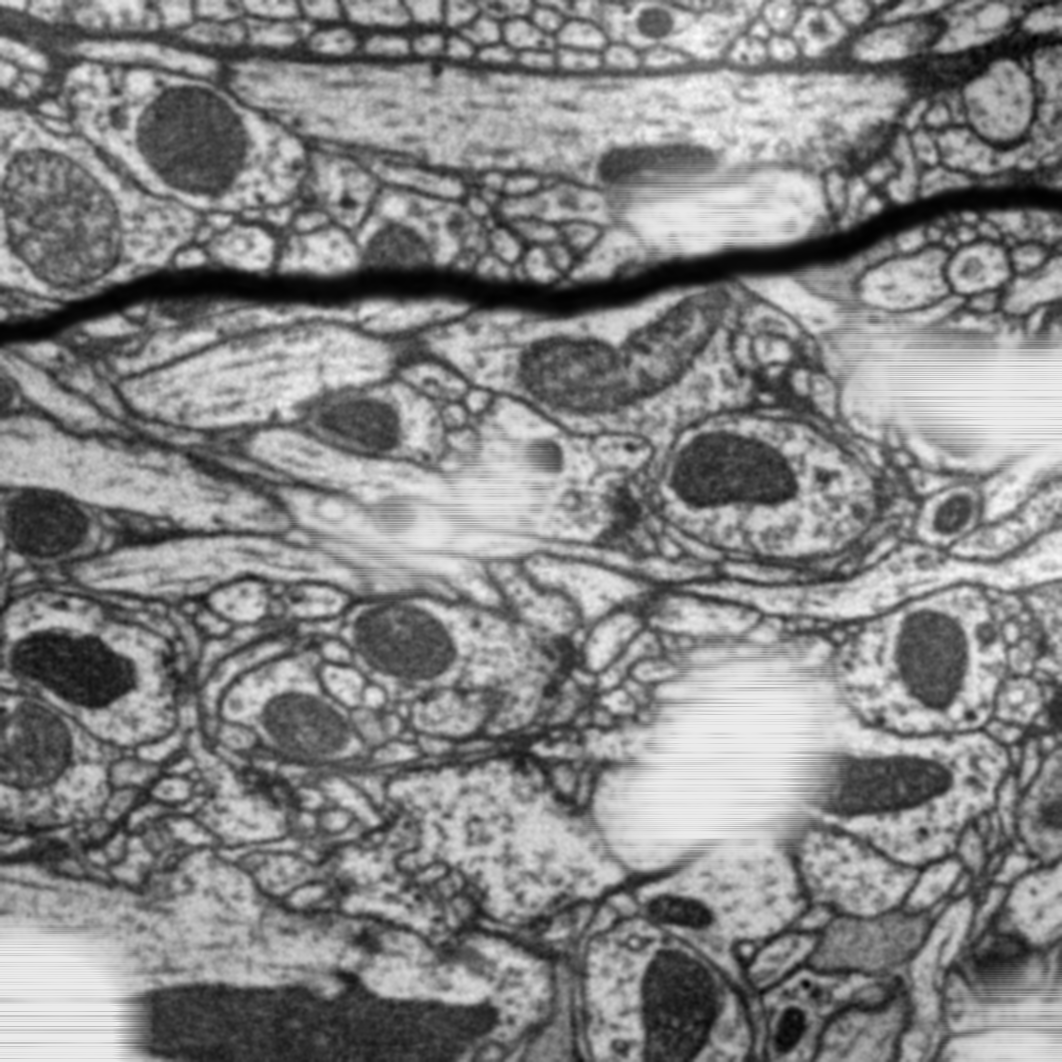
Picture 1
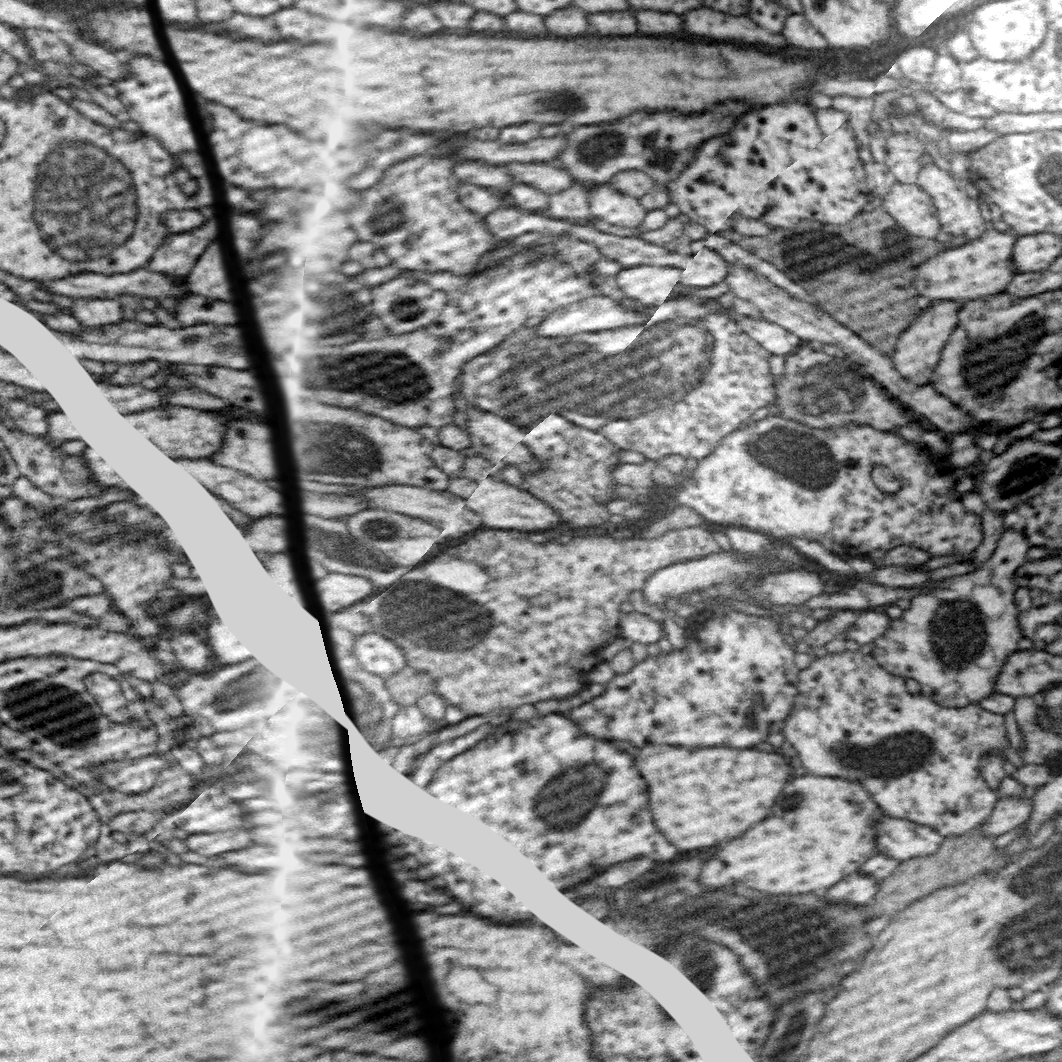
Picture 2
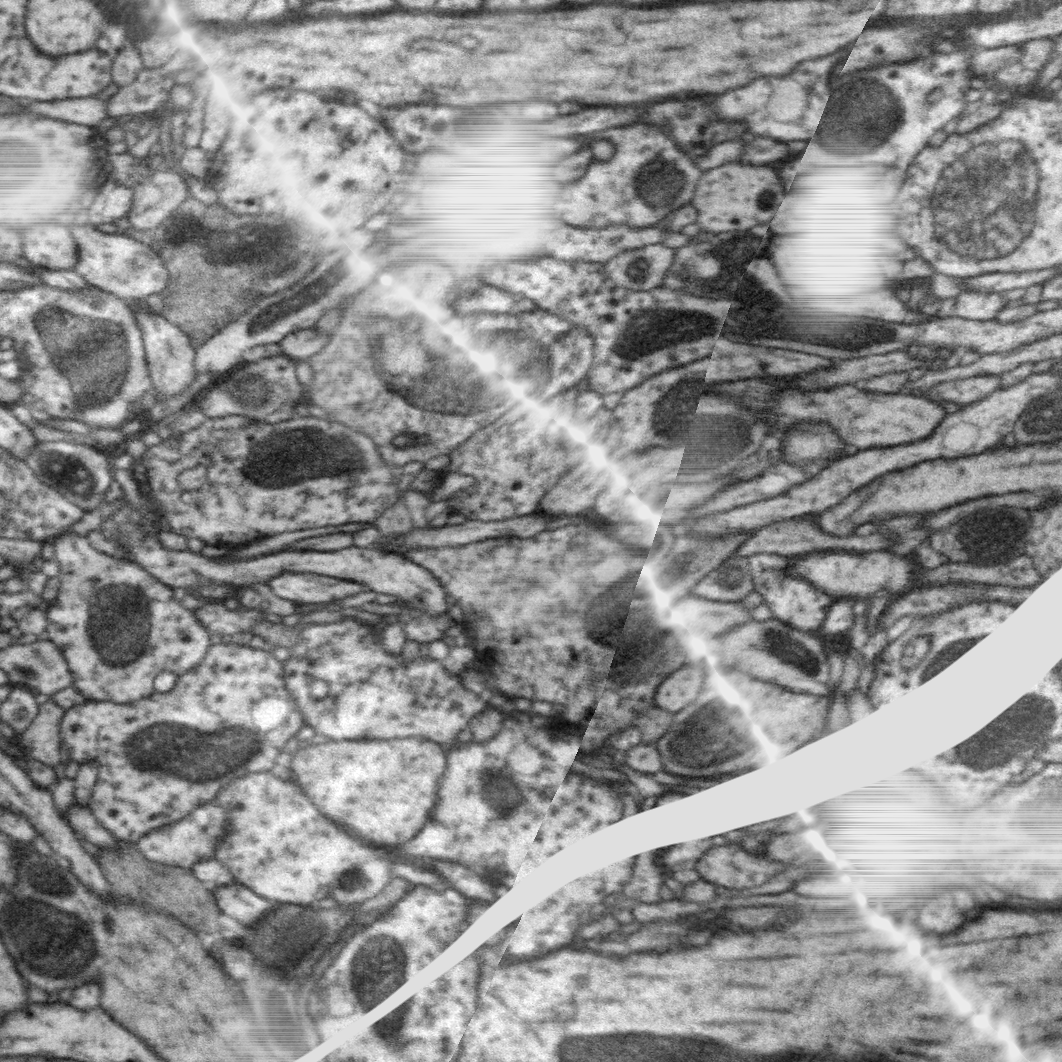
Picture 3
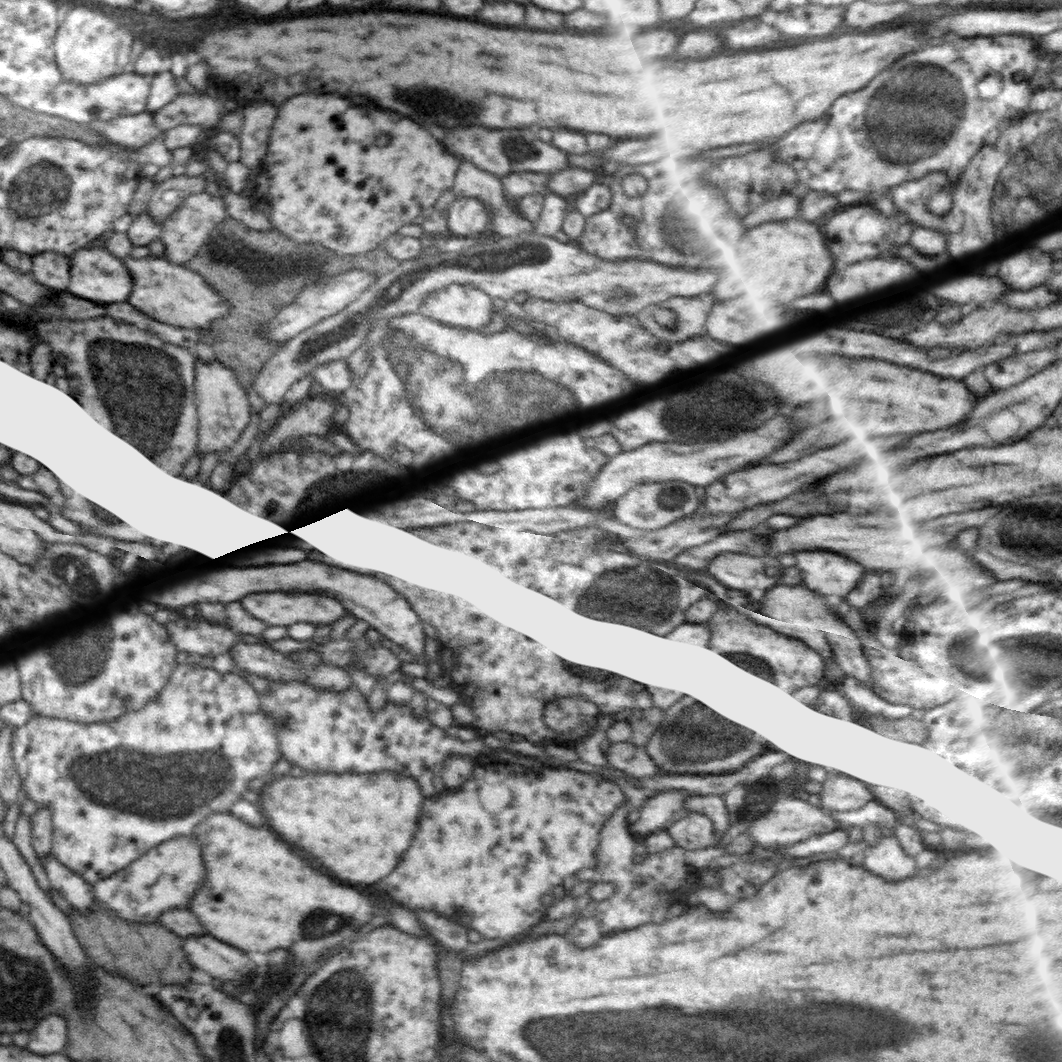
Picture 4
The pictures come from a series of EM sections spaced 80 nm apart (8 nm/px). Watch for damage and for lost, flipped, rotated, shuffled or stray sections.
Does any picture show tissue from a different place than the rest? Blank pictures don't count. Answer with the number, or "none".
none

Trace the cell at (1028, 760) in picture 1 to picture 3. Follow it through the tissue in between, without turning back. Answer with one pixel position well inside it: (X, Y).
(20, 708)

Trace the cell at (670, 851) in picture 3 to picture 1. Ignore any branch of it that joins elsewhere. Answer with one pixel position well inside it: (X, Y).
(346, 797)

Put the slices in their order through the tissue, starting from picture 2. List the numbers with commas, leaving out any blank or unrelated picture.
2, 3, 4, 1

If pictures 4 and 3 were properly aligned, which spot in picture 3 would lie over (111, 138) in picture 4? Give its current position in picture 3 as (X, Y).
(78, 118)

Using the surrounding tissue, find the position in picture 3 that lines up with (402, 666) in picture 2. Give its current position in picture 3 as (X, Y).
(650, 702)

